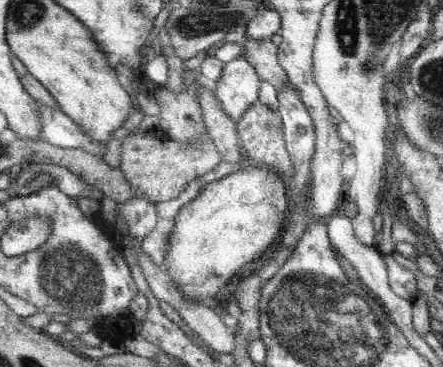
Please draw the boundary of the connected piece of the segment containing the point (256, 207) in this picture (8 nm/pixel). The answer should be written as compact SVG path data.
M250 165L243 170L236 169L218 181L209 182L199 192L195 200L185 205L175 219L175 229L166 240L167 255L164 269L173 282L181 288L191 301L210 302L207 297L216 298L219 291L233 279L245 263L259 259L279 237L283 229L283 219L287 217L289 199L285 183L279 174L263 166Z

